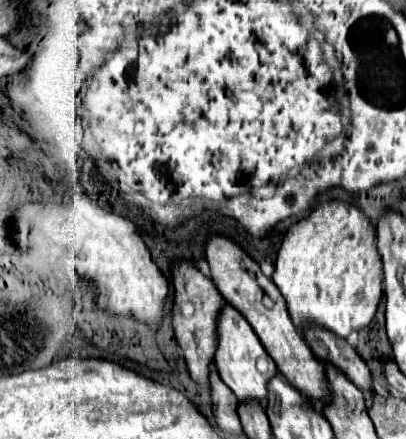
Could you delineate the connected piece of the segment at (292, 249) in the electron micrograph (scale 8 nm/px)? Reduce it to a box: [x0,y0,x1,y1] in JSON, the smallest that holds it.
[271,200,383,338]

